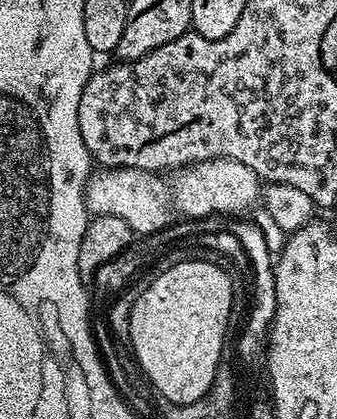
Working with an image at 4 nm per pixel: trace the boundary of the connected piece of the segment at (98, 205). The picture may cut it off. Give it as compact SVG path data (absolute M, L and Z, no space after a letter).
M106 169L94 172L85 185L85 206L90 214L115 215L124 219L134 234L157 233L175 217L173 195L164 176L145 169Z

